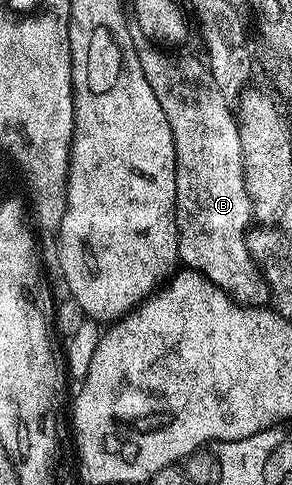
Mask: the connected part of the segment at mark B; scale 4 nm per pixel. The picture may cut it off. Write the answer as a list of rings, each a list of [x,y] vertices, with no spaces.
[[[128,22],[129,37],[133,41],[133,49],[137,53],[137,57],[141,61],[141,73],[145,73],[145,81],[149,81],[149,85],[153,85],[153,93],[157,96],[157,101],[161,105],[161,109],[165,113],[165,117],[169,121],[169,129],[173,133],[173,145],[175,146],[175,180],[177,181],[177,193],[175,194],[175,220],[177,221],[177,233],[179,234],[179,262],[184,268],[192,271],[199,271],[208,279],[213,281],[213,285],[223,288],[232,299],[244,305],[263,305],[268,302],[270,295],[267,289],[267,283],[263,280],[263,275],[259,272],[251,257],[251,249],[249,246],[249,234],[247,235],[247,226],[253,223],[251,213],[251,202],[249,201],[249,193],[245,189],[245,181],[243,180],[243,154],[241,153],[241,137],[239,136],[239,124],[237,122],[236,112],[227,102],[228,96],[224,91],[217,87],[216,81],[210,75],[210,69],[202,58],[199,59],[178,59],[175,55],[166,55],[166,50],[160,49],[150,39],[145,37],[145,33],[135,22]]]

